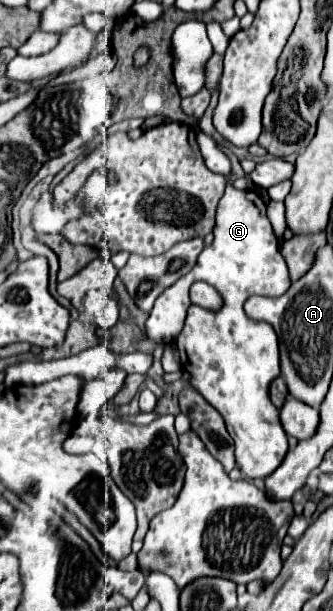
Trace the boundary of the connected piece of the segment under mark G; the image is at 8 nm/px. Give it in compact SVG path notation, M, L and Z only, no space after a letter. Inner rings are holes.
M199 130L197 144L205 166L227 178L227 188L217 208L215 238L213 244L199 254L193 270L157 298L145 322L145 338L165 344L177 338L175 346L181 352L181 366L189 374L189 384L223 416L235 442L235 460L243 476L267 478L287 454L287 436L279 424L279 410L269 402L269 384L281 372L279 348L271 324L247 318L243 304L249 296L283 296L291 286L291 278L279 250L278 238L265 216L265 202L257 192L243 192L231 184L231 162L213 136ZM249 198L253 198L253 202ZM199 280L221 292L225 302L221 312L209 312L189 302L189 288Z

